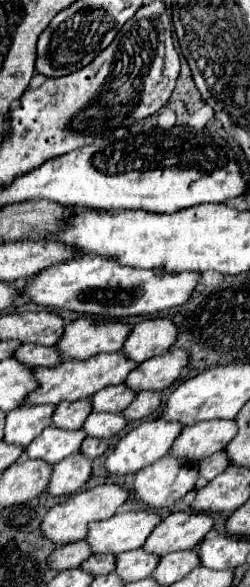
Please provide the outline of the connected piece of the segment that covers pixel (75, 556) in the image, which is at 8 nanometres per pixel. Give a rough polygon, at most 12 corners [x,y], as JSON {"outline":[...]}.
{"outline":[[88,543],[56,547],[48,555],[48,567],[74,569],[90,557]]}

